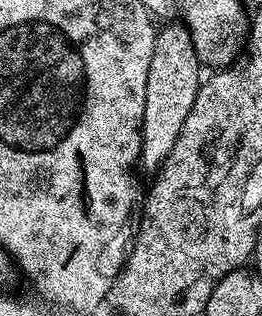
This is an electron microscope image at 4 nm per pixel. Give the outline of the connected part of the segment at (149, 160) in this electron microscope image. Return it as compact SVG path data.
M161 28L156 35L154 55L150 63L150 75L146 81L146 111L142 115L142 139L139 164L149 173L159 169L178 135L182 135L182 123L194 107L194 99L202 84L202 62L196 54L192 36L187 28Z

